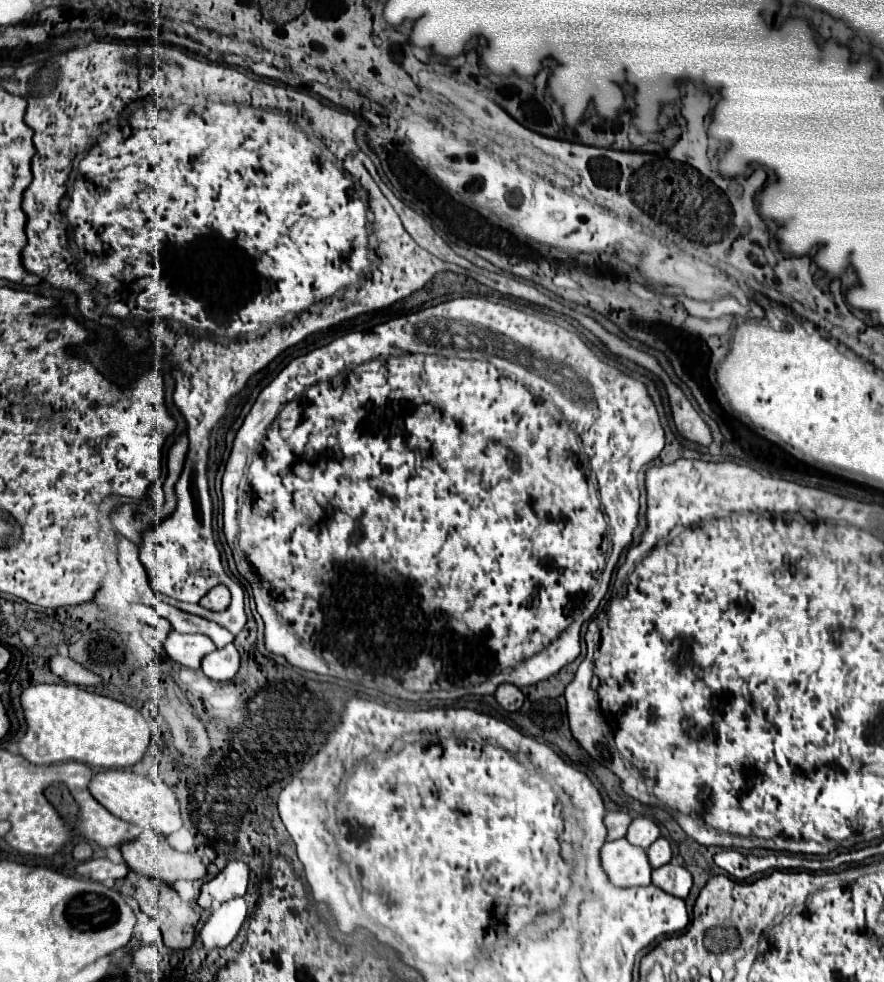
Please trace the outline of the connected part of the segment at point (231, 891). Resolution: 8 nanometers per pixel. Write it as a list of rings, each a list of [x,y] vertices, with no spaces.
[[[230,861],[226,869],[200,889],[198,905],[204,911],[212,911],[214,903],[226,903],[234,897],[242,897],[248,885],[248,865],[242,861]]]

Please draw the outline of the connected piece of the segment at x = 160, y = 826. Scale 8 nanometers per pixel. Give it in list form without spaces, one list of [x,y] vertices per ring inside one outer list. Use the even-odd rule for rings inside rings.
[[[124,769],[100,771],[92,777],[88,791],[112,815],[116,815],[128,823],[134,823],[140,827],[152,827],[156,831],[162,831],[164,835],[170,835],[182,827],[176,795],[162,779],[158,779],[154,783],[154,781],[148,781],[146,777],[140,777],[140,775],[136,775],[132,771],[124,771]]]

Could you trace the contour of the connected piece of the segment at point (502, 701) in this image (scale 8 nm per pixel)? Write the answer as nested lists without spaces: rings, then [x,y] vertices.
[[[510,683],[500,685],[500,687],[496,689],[494,697],[496,697],[498,705],[500,705],[502,709],[510,711],[510,713],[512,713],[512,711],[518,711],[518,709],[522,707],[522,703],[524,703],[524,695],[522,695],[522,691],[520,691],[518,687],[510,685]]]

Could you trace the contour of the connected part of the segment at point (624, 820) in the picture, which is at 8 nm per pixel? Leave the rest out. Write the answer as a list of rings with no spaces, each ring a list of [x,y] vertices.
[[[612,811],[612,813],[606,813],[604,817],[604,825],[606,825],[606,841],[614,841],[614,839],[622,839],[628,831],[628,825],[630,825],[632,817],[626,813],[626,811]]]

